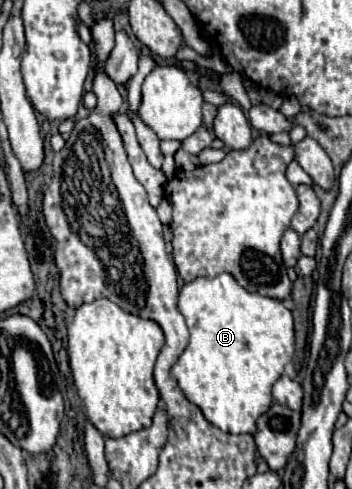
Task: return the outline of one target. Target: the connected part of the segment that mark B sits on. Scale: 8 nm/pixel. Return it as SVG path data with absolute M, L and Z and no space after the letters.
M227 273L213 279L199 277L185 283L179 291L179 311L189 327L189 345L171 367L171 377L179 383L185 397L197 405L205 419L221 431L241 435L257 433L257 419L271 407L271 387L283 375L283 367L294 357L295 332L291 311L277 299L251 295Z

